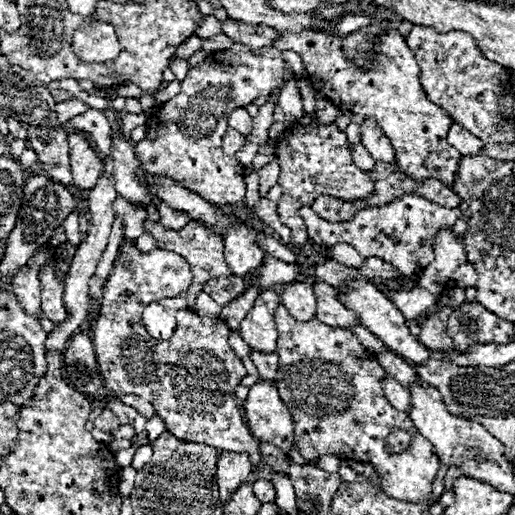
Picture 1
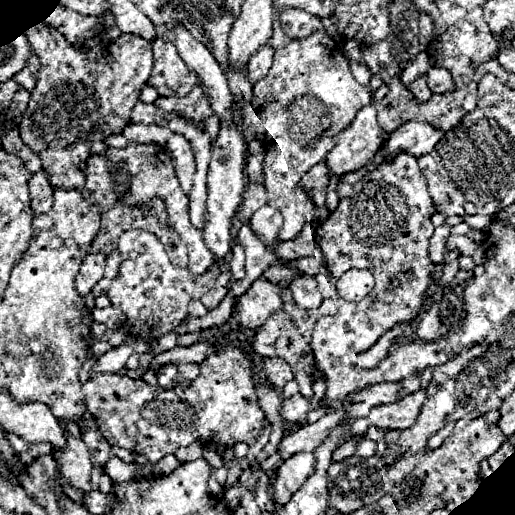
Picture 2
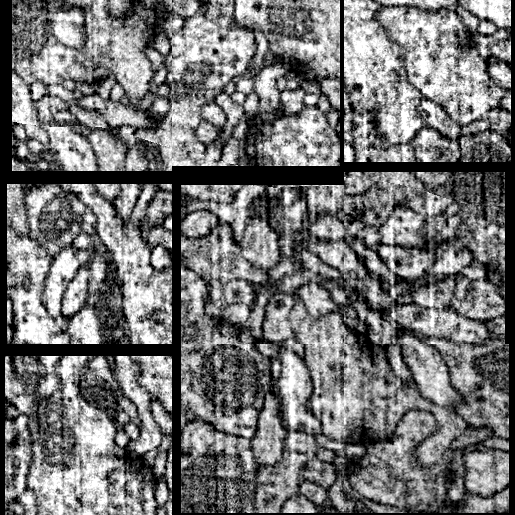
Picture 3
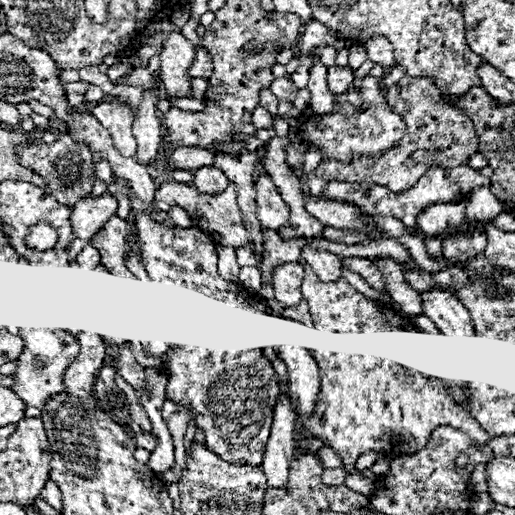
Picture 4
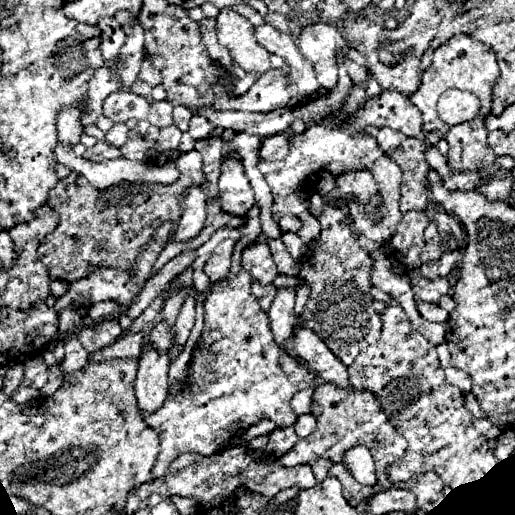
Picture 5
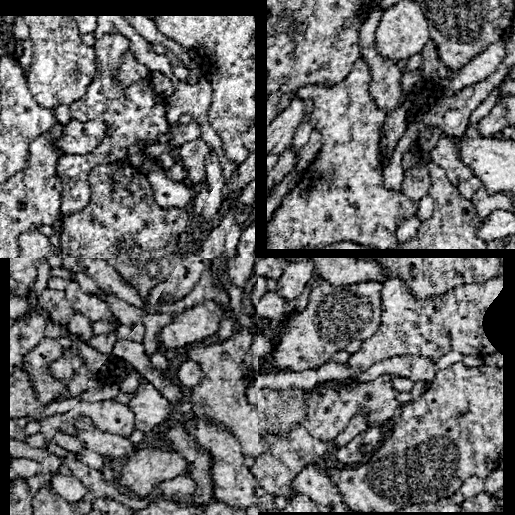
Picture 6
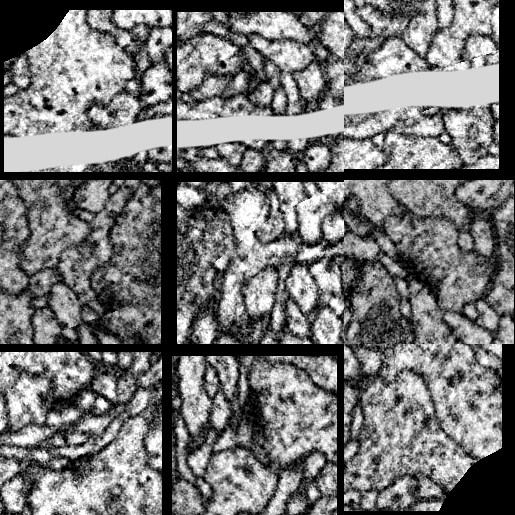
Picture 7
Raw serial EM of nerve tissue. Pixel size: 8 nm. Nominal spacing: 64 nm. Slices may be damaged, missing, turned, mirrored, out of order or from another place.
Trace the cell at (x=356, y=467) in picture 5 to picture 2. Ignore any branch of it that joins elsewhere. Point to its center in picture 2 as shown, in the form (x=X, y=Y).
(x=441, y=80)

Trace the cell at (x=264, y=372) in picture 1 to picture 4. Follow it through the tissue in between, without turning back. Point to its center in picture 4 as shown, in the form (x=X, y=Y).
(x=300, y=313)

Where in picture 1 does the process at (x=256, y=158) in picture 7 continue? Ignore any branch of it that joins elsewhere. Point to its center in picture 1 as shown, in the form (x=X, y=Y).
(x=232, y=143)

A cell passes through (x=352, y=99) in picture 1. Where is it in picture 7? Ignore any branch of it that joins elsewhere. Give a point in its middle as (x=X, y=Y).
(x=74, y=67)

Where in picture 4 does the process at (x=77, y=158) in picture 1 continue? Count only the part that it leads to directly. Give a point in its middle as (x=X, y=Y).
(x=117, y=116)

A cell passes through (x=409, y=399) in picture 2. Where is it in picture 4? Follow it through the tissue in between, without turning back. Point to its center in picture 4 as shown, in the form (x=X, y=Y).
(x=91, y=213)

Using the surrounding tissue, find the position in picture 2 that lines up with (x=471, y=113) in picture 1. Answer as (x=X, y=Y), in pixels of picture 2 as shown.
(x=11, y=208)

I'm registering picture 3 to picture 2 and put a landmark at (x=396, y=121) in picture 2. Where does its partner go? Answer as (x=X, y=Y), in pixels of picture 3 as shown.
(x=294, y=447)

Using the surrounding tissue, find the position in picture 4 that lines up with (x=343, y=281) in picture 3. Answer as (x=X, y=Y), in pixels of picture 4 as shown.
(x=354, y=246)

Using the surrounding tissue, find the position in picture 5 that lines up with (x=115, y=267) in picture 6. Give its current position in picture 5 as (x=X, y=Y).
(x=132, y=179)

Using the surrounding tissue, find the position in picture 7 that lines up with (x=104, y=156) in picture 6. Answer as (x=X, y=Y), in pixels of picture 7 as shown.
(x=89, y=303)

